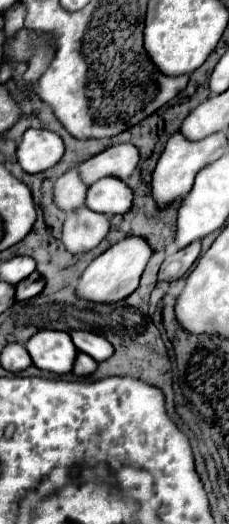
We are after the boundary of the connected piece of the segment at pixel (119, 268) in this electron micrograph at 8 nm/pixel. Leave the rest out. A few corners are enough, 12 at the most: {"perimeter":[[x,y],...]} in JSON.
{"perimeter":[[125,239],[79,277],[75,295],[93,303],[129,297],[151,257]]}

